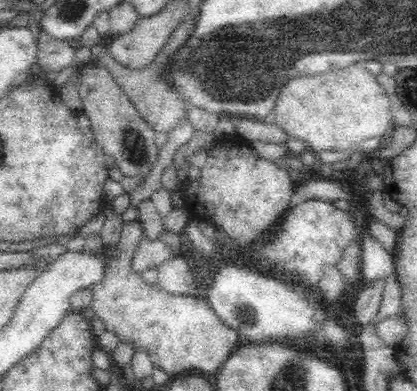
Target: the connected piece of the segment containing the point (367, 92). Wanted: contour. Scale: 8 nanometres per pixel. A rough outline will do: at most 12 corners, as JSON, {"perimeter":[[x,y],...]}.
{"perimeter":[[361,64],[291,77],[274,121],[321,156],[379,139],[389,98]]}

